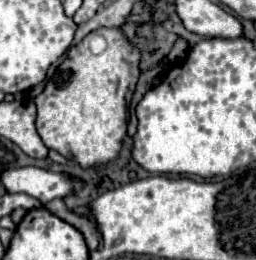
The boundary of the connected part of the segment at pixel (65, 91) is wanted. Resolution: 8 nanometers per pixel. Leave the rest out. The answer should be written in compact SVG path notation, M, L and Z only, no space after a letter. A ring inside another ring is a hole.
M100 28L96 32L92 32L90 36L86 36L80 44L72 46L64 58L64 62L58 66L56 74L48 80L46 88L42 94L38 94L34 98L34 104L38 108L36 112L36 130L42 138L42 142L60 152L66 158L74 158L82 168L94 166L94 164L106 164L112 158L116 158L122 138L126 136L126 114L128 114L128 102L130 96L134 92L136 80L140 76L140 52L136 52L126 38L122 36L122 32L118 28ZM94 34L102 34L102 38L108 42L106 50L102 50L100 54L94 54L88 48L88 40L94 38Z

